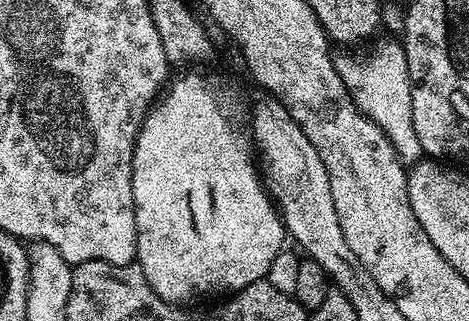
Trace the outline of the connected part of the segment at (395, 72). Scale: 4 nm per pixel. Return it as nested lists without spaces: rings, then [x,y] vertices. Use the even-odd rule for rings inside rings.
[[[399,39],[379,40],[371,45],[373,48],[369,52],[352,50],[349,56],[337,55],[336,69],[358,110],[384,131],[400,159],[405,165],[411,166],[422,156],[418,134],[414,134],[412,75],[406,62],[403,43]]]

